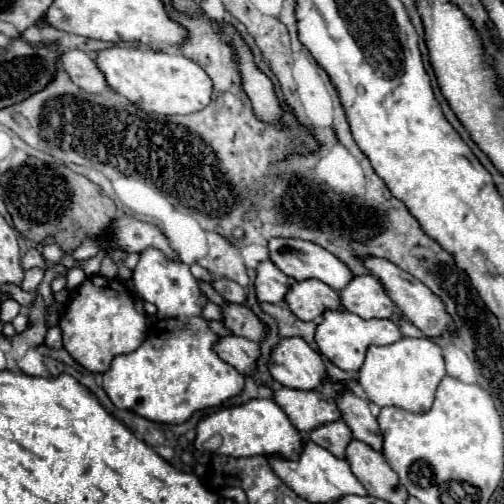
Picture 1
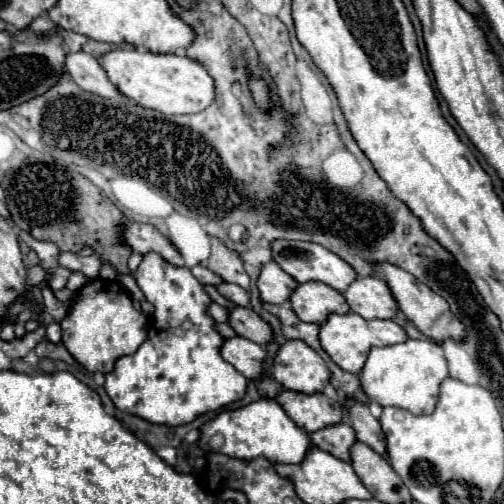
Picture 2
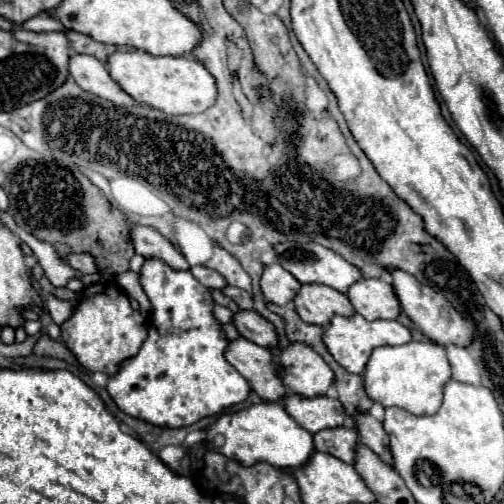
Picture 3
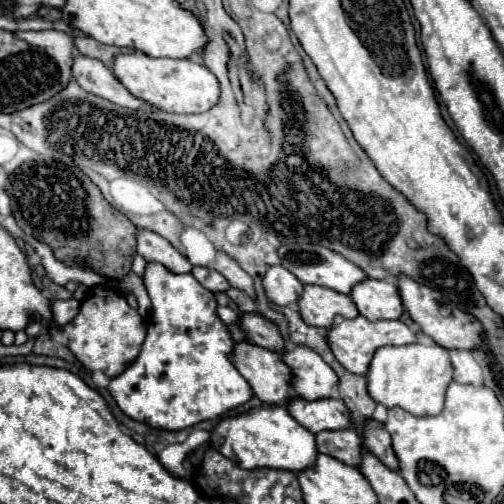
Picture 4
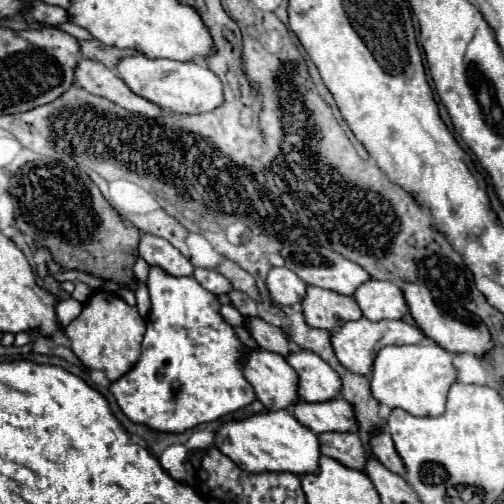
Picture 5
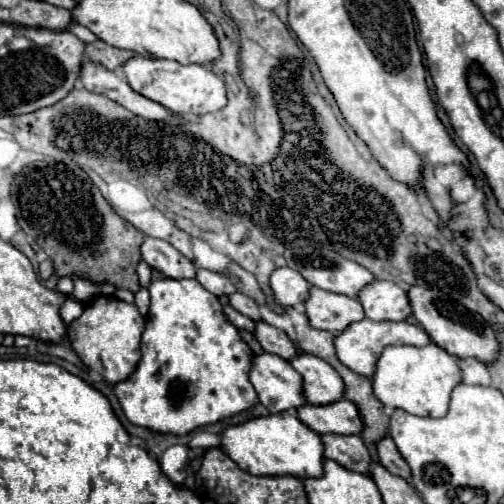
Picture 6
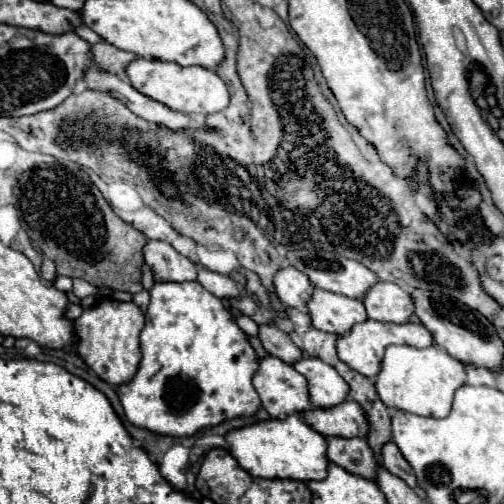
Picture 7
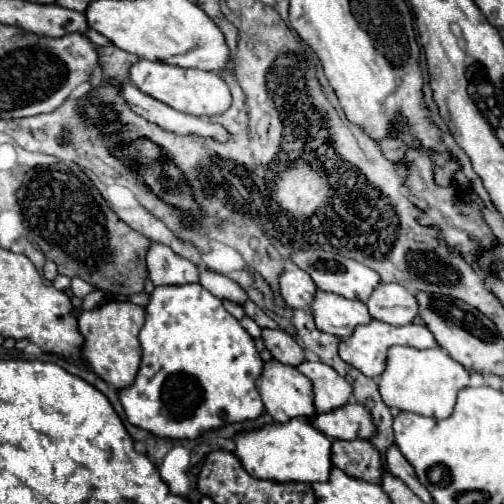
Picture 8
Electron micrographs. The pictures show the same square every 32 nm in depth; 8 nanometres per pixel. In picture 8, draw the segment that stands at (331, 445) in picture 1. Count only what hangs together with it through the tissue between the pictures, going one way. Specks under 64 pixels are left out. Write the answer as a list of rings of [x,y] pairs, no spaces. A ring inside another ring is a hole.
[[[332,440],[332,462],[346,474],[380,484],[382,462],[378,450],[368,440]]]

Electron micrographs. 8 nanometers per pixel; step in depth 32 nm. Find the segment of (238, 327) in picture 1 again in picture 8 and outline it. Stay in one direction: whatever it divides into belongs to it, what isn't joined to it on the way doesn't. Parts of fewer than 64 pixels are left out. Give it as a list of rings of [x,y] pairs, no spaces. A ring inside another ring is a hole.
[[[262,328],[262,340],[270,354],[282,364],[298,366],[300,362],[304,362],[304,350],[294,342],[288,332],[280,328]]]

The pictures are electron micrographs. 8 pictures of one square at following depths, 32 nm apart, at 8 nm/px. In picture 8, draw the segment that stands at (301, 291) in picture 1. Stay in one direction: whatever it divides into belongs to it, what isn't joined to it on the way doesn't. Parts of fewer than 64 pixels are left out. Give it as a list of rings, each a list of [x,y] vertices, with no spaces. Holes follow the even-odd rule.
[[[324,290],[316,292],[310,308],[316,328],[338,338],[348,338],[354,326],[368,324],[372,320],[364,302],[348,300],[344,296],[336,296]]]

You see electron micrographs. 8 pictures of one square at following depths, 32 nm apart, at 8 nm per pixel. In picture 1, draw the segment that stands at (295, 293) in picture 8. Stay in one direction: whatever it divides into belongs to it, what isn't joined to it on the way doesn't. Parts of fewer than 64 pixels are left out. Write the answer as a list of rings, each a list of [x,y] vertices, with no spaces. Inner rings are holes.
[[[270,260],[260,262],[256,268],[256,282],[254,282],[258,302],[280,304],[290,288],[290,282],[292,280],[286,274],[282,274]]]

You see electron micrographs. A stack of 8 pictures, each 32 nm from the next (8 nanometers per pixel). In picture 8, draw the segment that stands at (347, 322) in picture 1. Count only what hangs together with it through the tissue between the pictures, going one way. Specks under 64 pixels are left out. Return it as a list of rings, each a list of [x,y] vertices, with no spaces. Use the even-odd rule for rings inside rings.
[[[372,320],[368,324],[360,324],[354,328],[352,336],[348,336],[346,340],[340,340],[338,352],[340,358],[350,364],[352,368],[360,370],[364,376],[370,378],[378,378],[384,370],[384,362],[386,362],[386,350],[394,344],[402,344],[402,346],[412,346],[412,348],[434,348],[436,340],[432,336],[432,332],[424,326],[424,324],[406,324],[406,326],[392,326],[386,322],[378,322]]]

